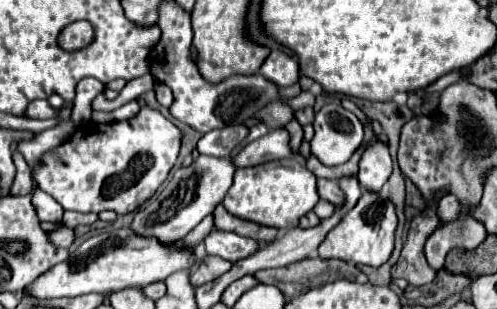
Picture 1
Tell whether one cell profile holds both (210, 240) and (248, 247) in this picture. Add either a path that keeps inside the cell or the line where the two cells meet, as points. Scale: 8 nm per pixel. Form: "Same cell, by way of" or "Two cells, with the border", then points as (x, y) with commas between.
Same cell, by way of (213, 239), (231, 240)

